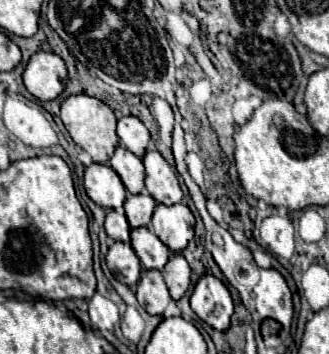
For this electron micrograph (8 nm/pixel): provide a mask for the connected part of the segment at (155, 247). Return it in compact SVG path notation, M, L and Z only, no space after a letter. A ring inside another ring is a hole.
M135 228L131 232L131 246L145 270L163 270L171 256L171 250L149 228Z

